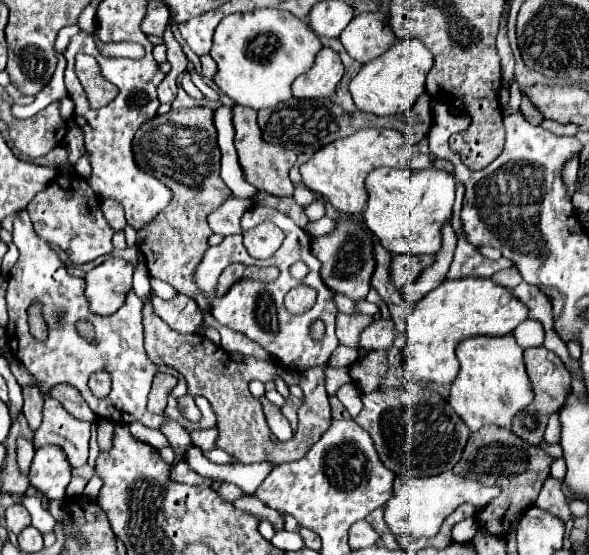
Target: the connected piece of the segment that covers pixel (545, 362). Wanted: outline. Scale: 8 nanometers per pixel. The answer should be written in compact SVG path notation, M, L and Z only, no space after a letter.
M537 346L537 348L527 348L525 350L525 366L527 366L527 374L531 378L531 384L533 384L533 392L535 392L535 400L523 410L519 412L519 416L515 416L515 424L513 424L513 432L531 442L531 444L541 444L543 440L543 432L545 432L545 426L547 426L547 418L561 410L567 402L567 396L571 392L571 374L569 370L563 366L563 362L559 360L559 356L555 356L553 352L549 352L547 348L543 346Z

